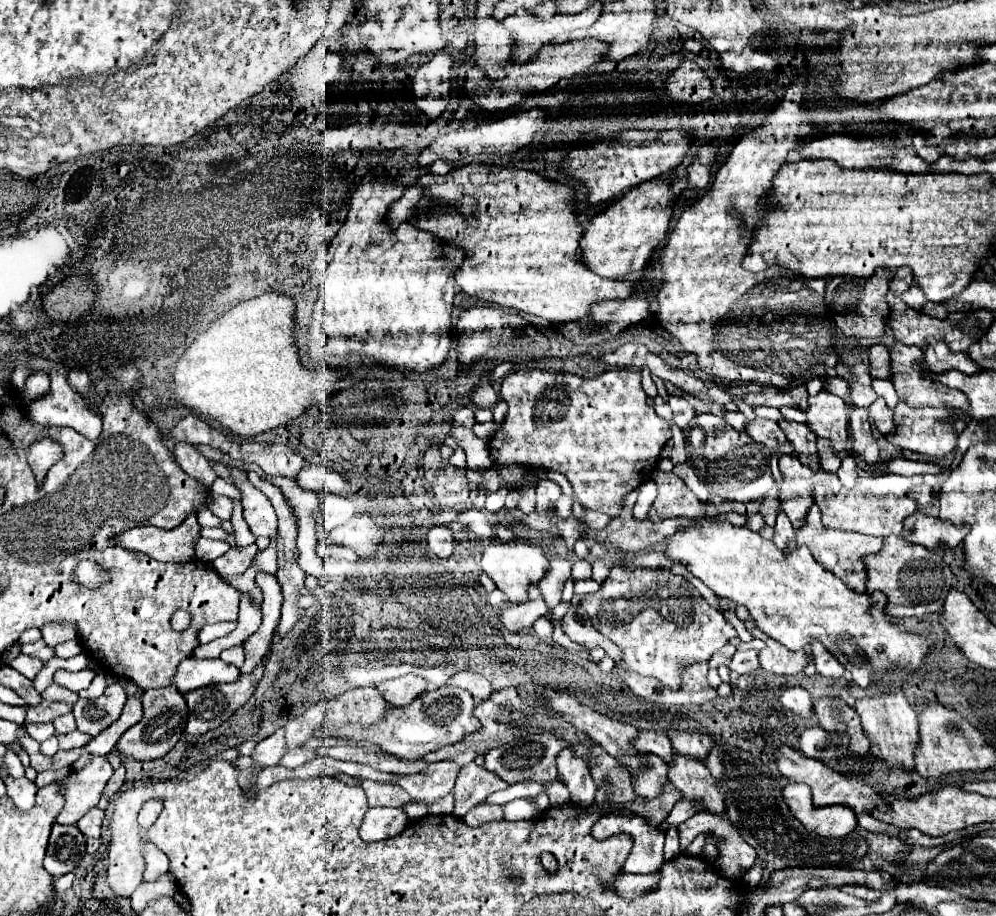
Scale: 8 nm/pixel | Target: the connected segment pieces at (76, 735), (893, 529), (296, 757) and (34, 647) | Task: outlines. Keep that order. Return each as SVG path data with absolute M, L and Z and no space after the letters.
M74 731L70 735L62 735L62 749L82 749L90 743L90 735L82 735L80 731Z
M879 473L879 493L866 492L860 494L856 489L842 489L840 493L828 495L822 487L814 489L814 501L822 511L824 525L838 525L838 531L856 531L864 535L900 535L904 517L918 511L918 503L907 497L903 490L901 475Z
M300 747L300 749L292 749L288 751L286 757L282 757L282 765L288 769L296 769L308 761L314 761L318 757L316 749L308 749L308 747Z
M40 639L36 643L30 643L30 645L22 645L20 651L28 657L34 657L34 659L40 659L40 661L48 661L50 657L54 657L54 651Z

